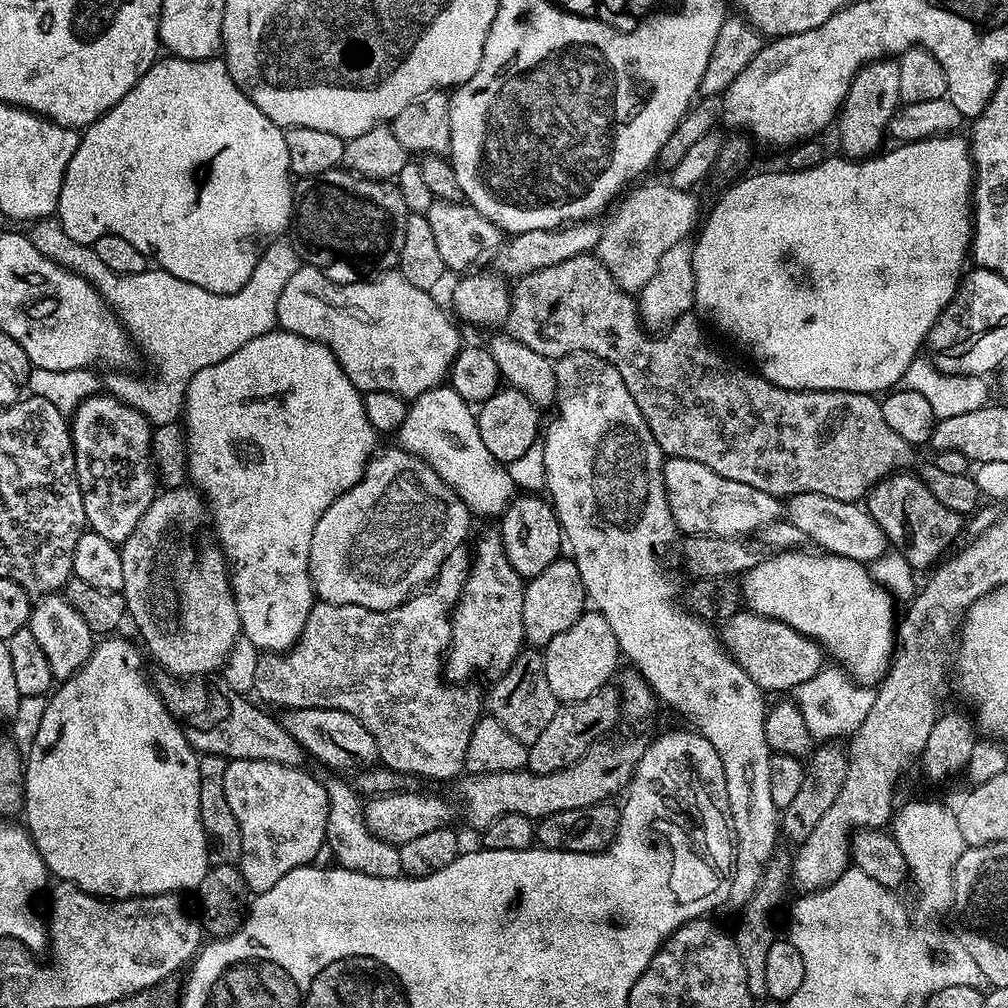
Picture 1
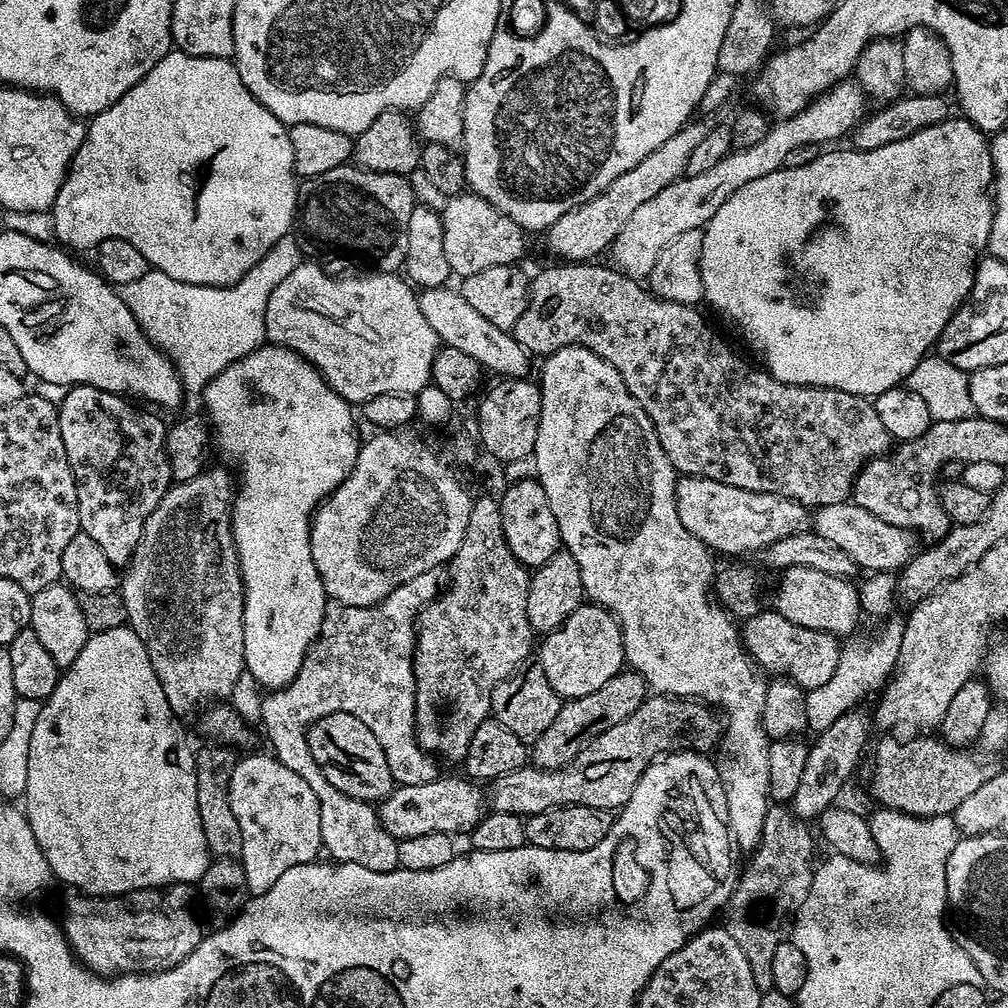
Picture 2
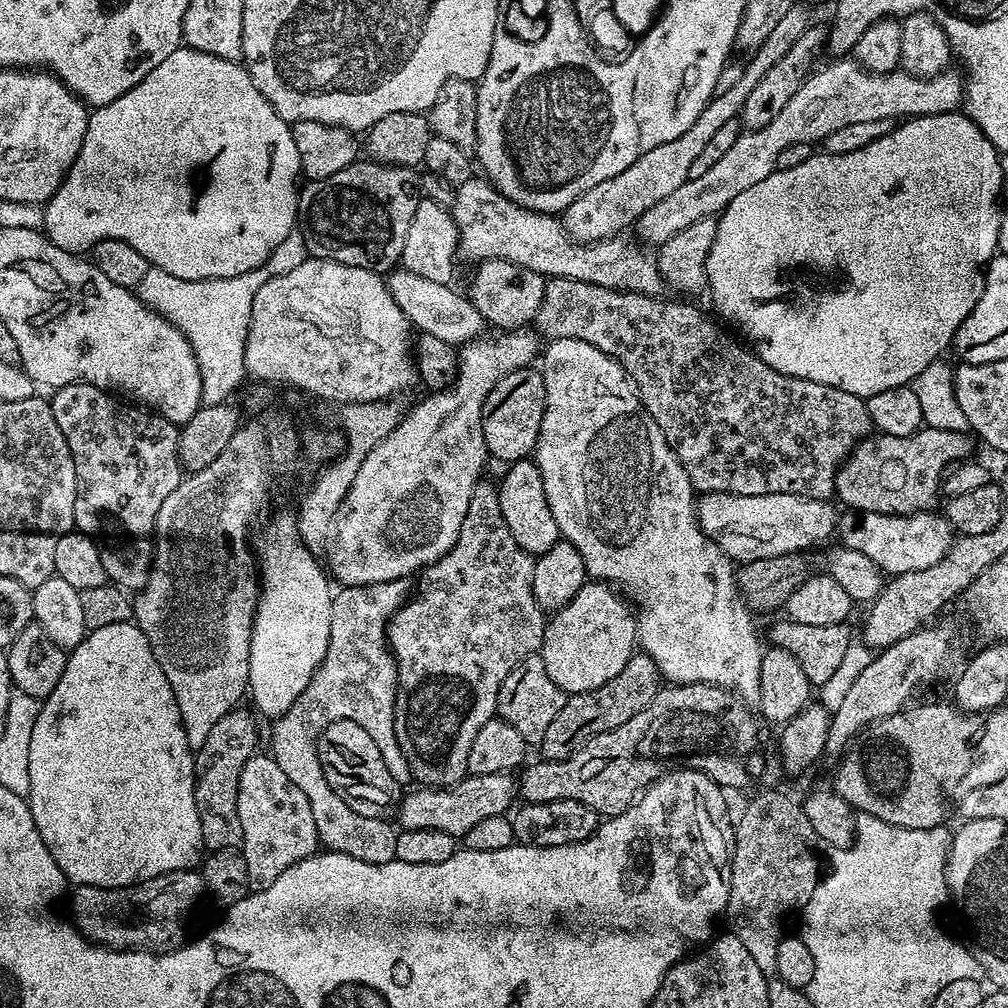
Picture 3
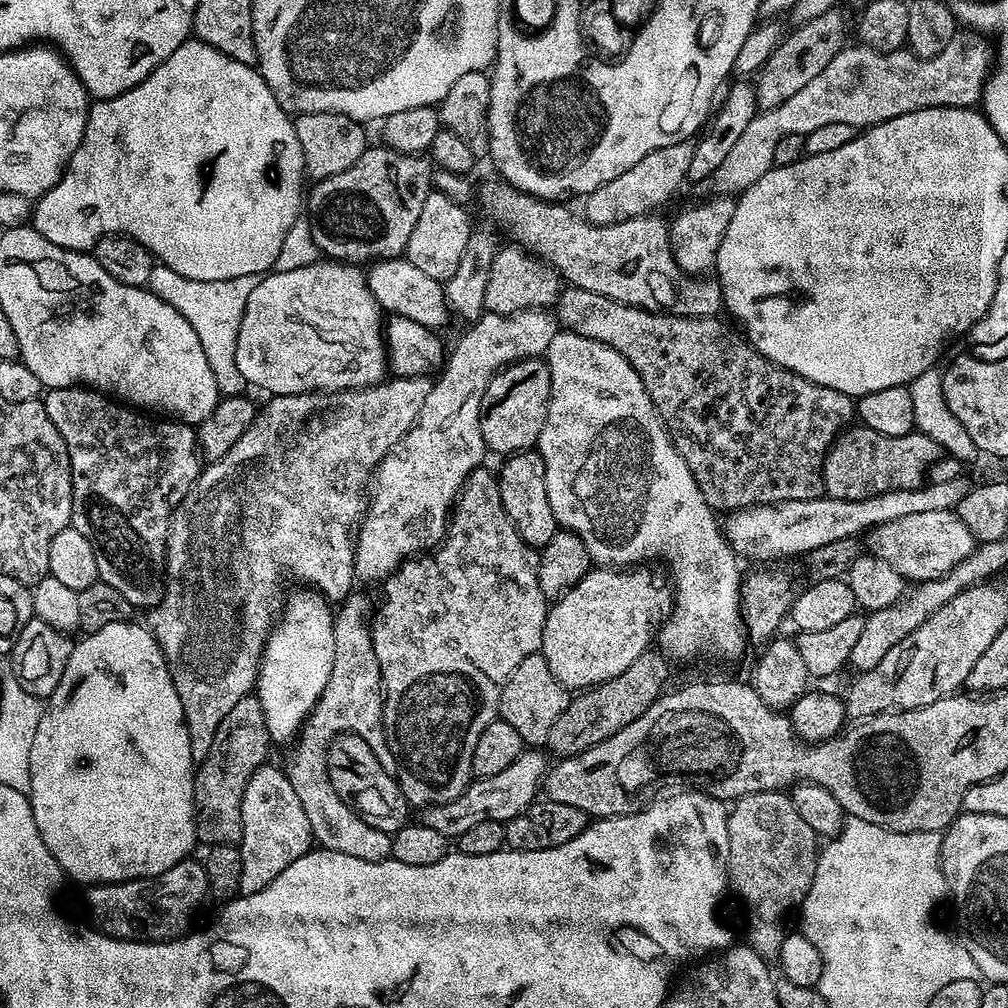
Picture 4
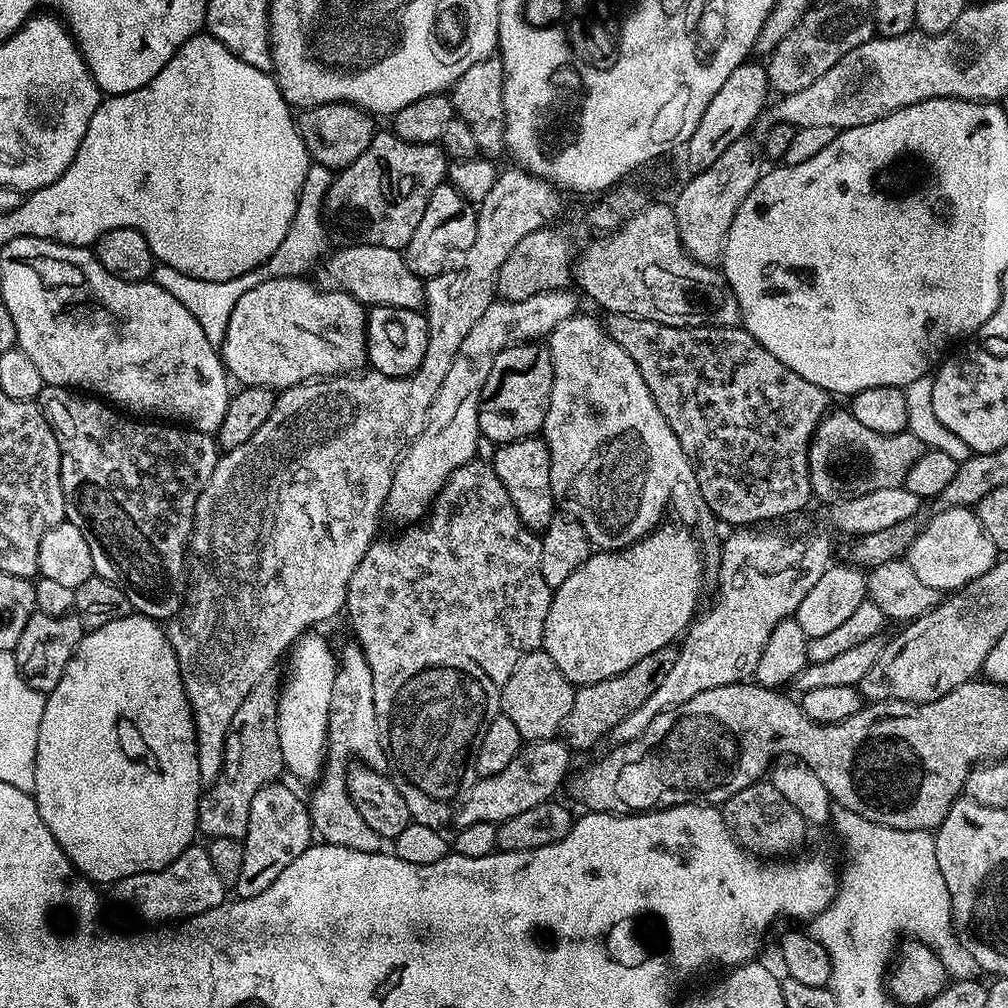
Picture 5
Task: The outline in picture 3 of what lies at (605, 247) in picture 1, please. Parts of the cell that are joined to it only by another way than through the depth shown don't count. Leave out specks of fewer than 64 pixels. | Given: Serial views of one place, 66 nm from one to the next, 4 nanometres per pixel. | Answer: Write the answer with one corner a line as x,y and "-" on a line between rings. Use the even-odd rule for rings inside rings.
852,58
833,60
836,60
833,64
825,68
817,67
809,75
794,98
782,106
782,114
778,114
774,122
768,123
762,130
741,131
734,146
730,146
725,156
716,165
710,166
702,178
689,176
682,186
671,191
662,202
646,210
634,225
635,235
645,245
659,246
678,234
678,230
686,230
686,226
694,222
719,217
725,206
742,194
742,190
750,190
750,186
755,186
757,182
762,182
762,178
777,171
778,154
782,154
786,146
794,146
794,142
815,145
834,134
834,130
851,126
853,122
889,120
896,116
929,116
939,112
954,112
963,105
965,77
959,71
949,70
925,78
903,70
867,72

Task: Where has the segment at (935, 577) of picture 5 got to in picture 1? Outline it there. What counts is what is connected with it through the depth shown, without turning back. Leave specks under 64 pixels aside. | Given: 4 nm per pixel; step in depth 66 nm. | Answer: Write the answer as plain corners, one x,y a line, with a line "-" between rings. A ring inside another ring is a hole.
803,492
787,497
786,518
798,530
802,530
805,541
813,540
817,549
833,556
845,556
868,566
889,551
888,536
874,522
874,518
859,503
842,502
838,498
826,498
826,494

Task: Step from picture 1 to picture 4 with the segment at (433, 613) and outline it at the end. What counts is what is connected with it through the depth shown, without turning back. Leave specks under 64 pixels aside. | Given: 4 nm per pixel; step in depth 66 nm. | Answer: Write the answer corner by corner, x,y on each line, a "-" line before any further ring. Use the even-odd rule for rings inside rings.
353,594
347,596
339,608
334,616
336,645
332,659
334,670
330,674
330,682
326,682
326,690
322,690
314,710
308,715
303,728
298,733
298,743
287,757
287,761
292,763
290,780
296,780
298,796
308,796
308,780
300,780
300,772
308,772
308,764
316,764
316,760
320,760
320,752
324,752
324,736
334,739
335,736
343,733
353,732
355,736
362,737
370,746
370,750
374,750
384,770
392,775
395,775
398,770
384,730
384,687
380,681
380,667
372,645
370,604
368,608
366,597

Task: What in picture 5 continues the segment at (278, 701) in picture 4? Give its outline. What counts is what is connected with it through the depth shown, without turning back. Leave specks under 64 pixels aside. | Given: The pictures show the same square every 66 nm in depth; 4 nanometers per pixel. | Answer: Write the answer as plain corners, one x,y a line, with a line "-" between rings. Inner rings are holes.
305,634
292,645
292,676
283,677
278,704
278,746
282,746
284,767
300,780
315,781
324,770
325,751
328,746
328,715
330,694
338,658
328,649
320,636

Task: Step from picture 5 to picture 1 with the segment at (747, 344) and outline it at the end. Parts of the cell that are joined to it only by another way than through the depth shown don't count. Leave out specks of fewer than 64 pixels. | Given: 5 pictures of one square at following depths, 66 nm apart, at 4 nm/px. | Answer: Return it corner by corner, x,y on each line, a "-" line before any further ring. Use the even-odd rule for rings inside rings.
595,254
568,258
564,262
558,262
557,265
547,266
546,269
540,269
536,273
526,274
511,285
511,290
512,301
506,321
507,335
513,336
518,342
522,342
522,346
530,346
530,350
547,356
553,362
561,360
566,354
589,352
602,358
606,363
612,364
614,370
618,370
618,374
622,374
622,382
626,382
626,390
630,390
630,398
634,398
638,410
642,410
642,418
646,418
646,426
650,426
650,434
654,434
665,457
677,456
678,458
686,458
690,462
702,462
702,466
710,466
710,470
714,470
714,474
718,474
722,478
730,478
730,482
742,482
746,486
754,486
754,490
762,490
777,498
787,498
803,492
817,492
818,494
826,494
826,498
838,498
842,502
850,502
851,504
863,501
879,480
886,479
897,469
908,470
913,467
911,465
913,445
908,444
906,438
898,438
898,434
894,434
894,430
890,430
886,418
882,418
880,400
875,395
867,392
795,392
789,388
774,386
759,372
755,370
747,372
744,368
735,368
730,361
723,360
714,349
708,348
707,342
704,341
704,332
700,329
699,322
695,320
695,315
692,314
679,316
667,329
668,337
665,340
659,340
656,337
659,335
653,334
642,326
637,301
623,288
616,285
604,263

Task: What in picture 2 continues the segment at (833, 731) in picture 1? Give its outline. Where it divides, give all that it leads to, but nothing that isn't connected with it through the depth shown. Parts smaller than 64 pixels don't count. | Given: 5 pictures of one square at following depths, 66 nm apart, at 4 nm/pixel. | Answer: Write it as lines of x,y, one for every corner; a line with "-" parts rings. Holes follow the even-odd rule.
870,638
867,642
845,641
841,645
837,669
825,685
809,689
807,698
807,722
809,729
819,732
828,729
844,713
853,711
857,704
868,692
877,693
883,689
886,679
896,669
897,656
901,650
898,640
892,641
891,646
884,642
875,642

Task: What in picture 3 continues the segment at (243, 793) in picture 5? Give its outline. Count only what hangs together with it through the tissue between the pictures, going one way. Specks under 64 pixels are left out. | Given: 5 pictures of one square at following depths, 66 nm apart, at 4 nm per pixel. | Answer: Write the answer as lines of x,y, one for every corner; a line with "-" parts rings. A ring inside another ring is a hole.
237,706
218,718
206,742
194,752
194,802
198,806
202,842
209,853
236,850
244,843
242,822
238,822
238,778
242,778
242,766
246,766
251,756
257,755
256,743
260,740
260,732
256,729
257,717
249,712
244,706

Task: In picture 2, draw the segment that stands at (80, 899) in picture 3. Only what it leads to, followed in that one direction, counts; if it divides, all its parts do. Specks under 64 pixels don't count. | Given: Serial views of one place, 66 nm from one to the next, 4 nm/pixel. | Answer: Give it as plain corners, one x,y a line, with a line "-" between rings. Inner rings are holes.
166,884
163,888
144,888
122,896
90,896
86,892
69,891
62,919
64,937
84,967
109,978
126,972
161,972
173,968
190,955
202,939
199,922
192,920
192,891
194,894
190,884

